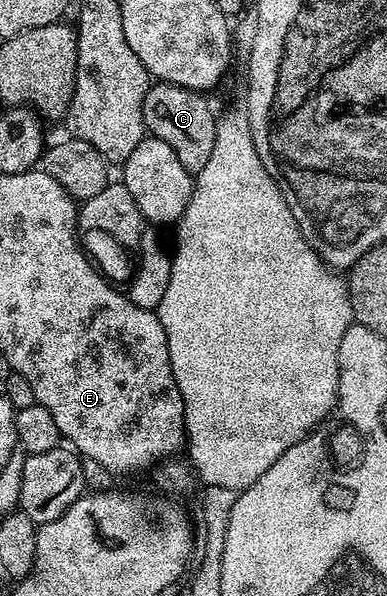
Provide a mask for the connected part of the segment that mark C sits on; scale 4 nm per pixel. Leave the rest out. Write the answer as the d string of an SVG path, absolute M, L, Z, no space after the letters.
M161 81L150 86L144 97L144 125L147 132L170 146L180 165L191 173L197 173L208 165L208 157L212 157L212 149L216 146L218 119L206 98L203 92Z

